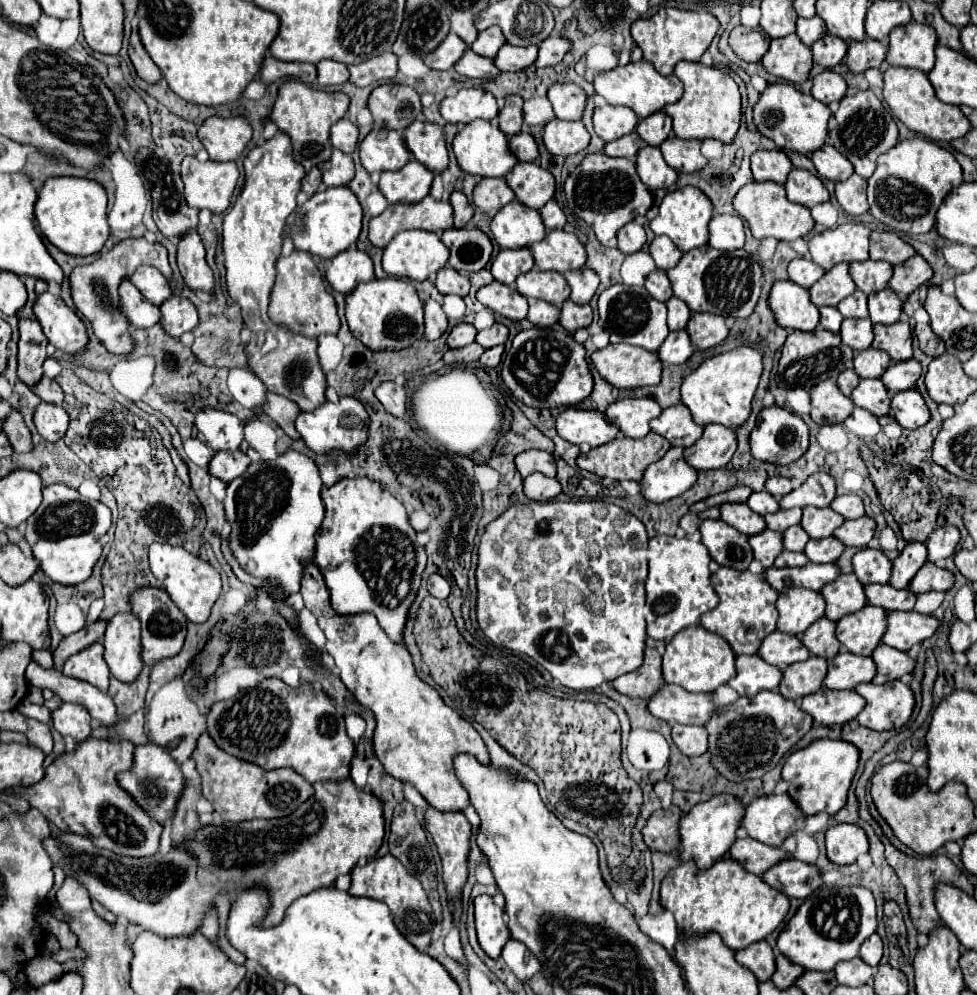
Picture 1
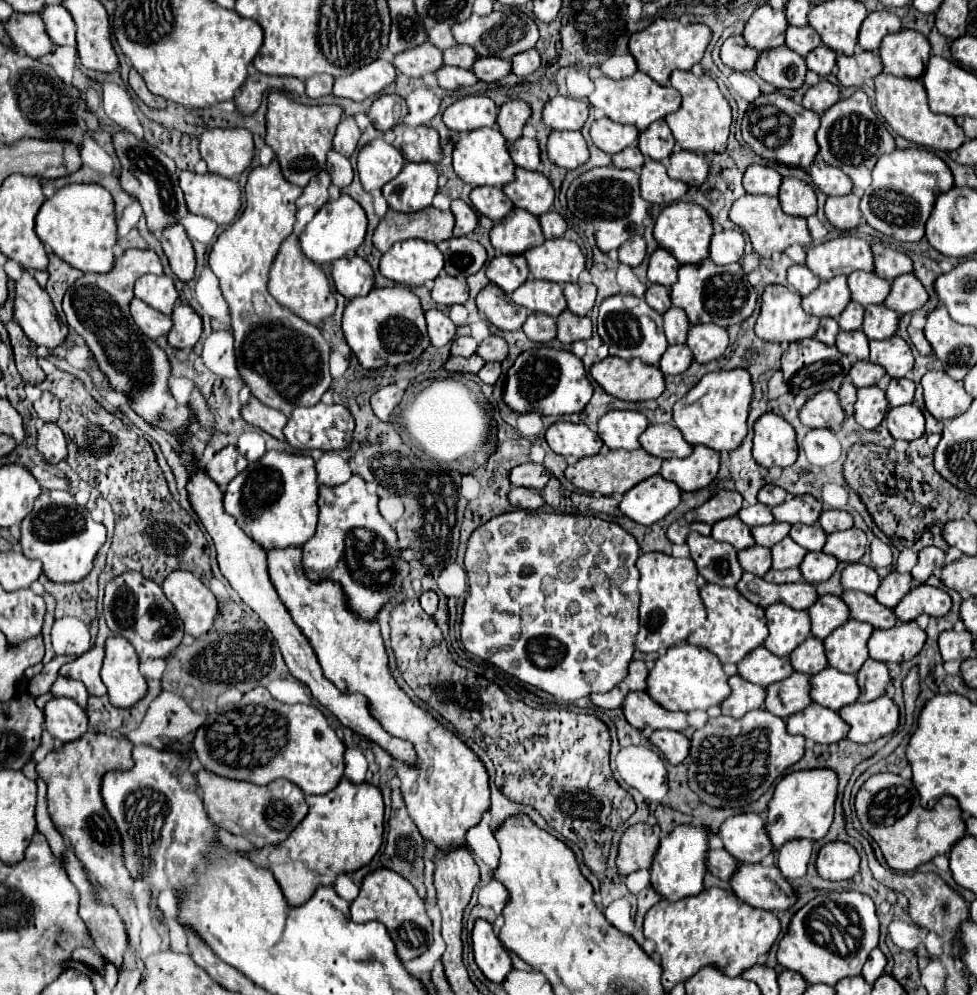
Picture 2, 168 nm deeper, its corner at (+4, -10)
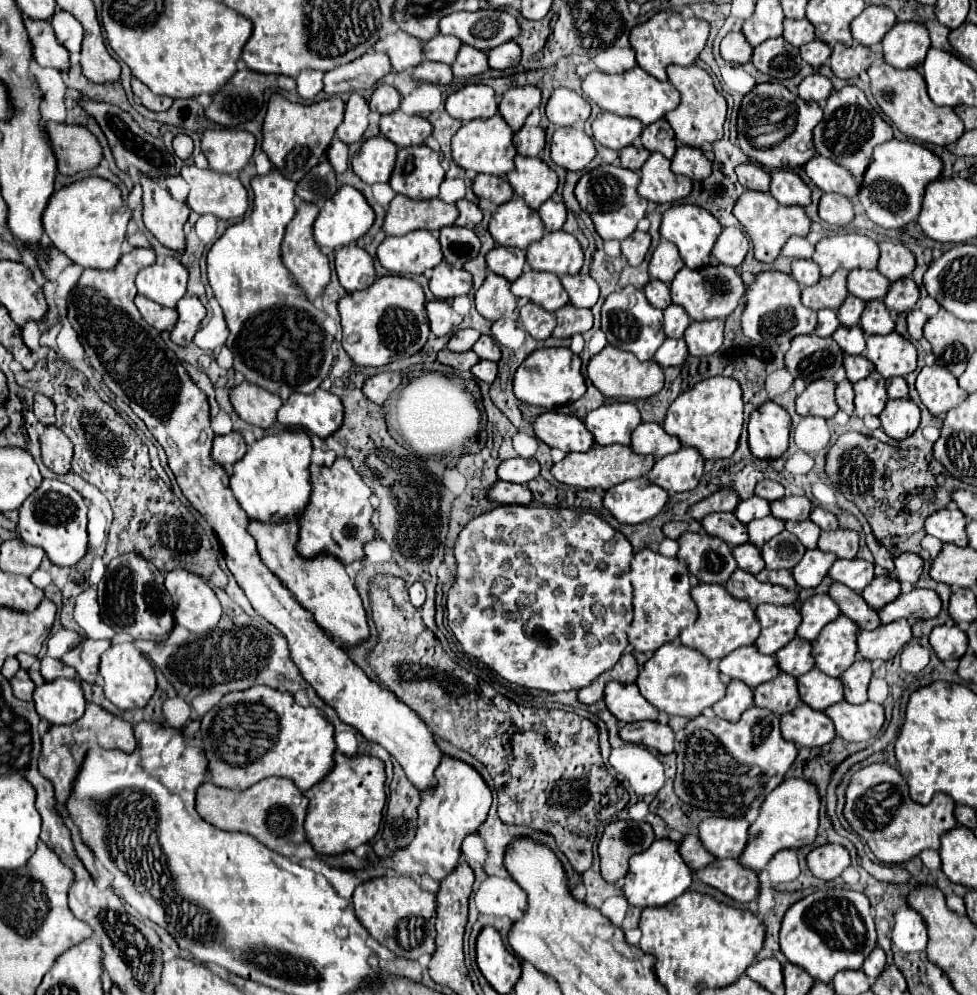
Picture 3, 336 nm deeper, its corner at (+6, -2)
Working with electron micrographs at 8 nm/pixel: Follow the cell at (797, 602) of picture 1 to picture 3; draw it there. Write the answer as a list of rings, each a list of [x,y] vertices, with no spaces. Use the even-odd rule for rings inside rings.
[[[760,604],[756,608],[756,616],[762,624],[762,632],[756,640],[762,654],[776,654],[790,640],[794,640],[798,624],[802,622],[800,612],[794,606]]]

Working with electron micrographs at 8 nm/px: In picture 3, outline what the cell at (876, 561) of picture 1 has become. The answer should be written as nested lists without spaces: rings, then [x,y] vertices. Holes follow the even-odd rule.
[[[854,558],[854,560],[836,560],[834,566],[830,568],[828,576],[834,582],[846,584],[848,588],[862,592],[874,578],[874,564]]]

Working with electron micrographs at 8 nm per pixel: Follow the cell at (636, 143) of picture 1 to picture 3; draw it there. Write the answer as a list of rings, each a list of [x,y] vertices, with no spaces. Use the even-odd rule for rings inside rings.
[[[632,144],[620,150],[620,166],[628,168],[628,170],[640,170],[642,164],[646,162],[646,158],[650,156],[650,152],[642,146],[642,144]]]

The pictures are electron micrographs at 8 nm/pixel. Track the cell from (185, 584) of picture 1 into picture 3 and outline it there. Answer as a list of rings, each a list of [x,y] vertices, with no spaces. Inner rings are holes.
[[[176,568],[166,574],[166,588],[174,602],[176,624],[196,634],[218,624],[222,616],[220,600],[198,574]]]

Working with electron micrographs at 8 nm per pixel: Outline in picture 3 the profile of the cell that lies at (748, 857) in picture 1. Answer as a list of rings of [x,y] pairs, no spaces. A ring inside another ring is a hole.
[[[684,836],[684,840],[680,842],[680,850],[682,850],[682,858],[686,858],[692,870],[702,870],[716,860],[716,856],[704,848],[698,836]]]

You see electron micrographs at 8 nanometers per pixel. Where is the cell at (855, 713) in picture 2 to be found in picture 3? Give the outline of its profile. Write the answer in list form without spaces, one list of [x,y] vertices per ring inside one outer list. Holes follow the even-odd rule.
[[[842,700],[824,712],[832,718],[836,732],[848,742],[868,742],[876,738],[886,720],[884,706],[870,700],[862,704]]]

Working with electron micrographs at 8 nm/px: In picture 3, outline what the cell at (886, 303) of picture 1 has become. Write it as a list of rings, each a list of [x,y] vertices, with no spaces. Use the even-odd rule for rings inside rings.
[[[870,300],[866,302],[866,310],[862,312],[860,326],[866,334],[890,334],[894,330],[894,320],[884,302]]]

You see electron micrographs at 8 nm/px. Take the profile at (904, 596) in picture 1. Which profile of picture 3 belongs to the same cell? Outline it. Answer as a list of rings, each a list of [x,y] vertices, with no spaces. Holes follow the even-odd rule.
[[[834,582],[828,590],[828,594],[834,598],[834,602],[840,606],[840,612],[848,618],[852,618],[862,630],[874,630],[880,626],[880,616],[878,616],[878,610],[874,610],[872,606],[866,604],[866,600],[850,590],[848,586],[844,584],[838,584]]]

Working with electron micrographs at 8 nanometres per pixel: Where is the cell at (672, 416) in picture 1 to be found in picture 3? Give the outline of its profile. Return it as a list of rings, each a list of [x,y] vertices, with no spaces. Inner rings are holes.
[[[642,422],[632,434],[632,450],[638,450],[638,454],[652,454],[656,458],[662,458],[666,454],[678,452],[680,448],[682,442],[670,436],[662,424],[656,422]]]

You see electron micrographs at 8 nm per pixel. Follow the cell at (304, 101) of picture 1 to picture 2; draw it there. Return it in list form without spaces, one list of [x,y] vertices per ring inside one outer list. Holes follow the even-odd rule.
[[[270,92],[266,112],[266,144],[274,150],[274,156],[280,162],[282,174],[288,182],[304,188],[310,182],[310,178],[326,166],[326,154],[332,148],[334,130],[340,120],[340,106],[304,106],[286,98],[286,94],[282,92]]]

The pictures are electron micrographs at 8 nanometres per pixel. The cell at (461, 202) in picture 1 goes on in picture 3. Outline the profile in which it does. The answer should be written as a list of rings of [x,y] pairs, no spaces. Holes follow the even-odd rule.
[[[458,200],[456,202],[456,208],[458,208],[458,218],[456,218],[456,224],[458,226],[466,226],[466,228],[474,228],[480,220],[482,220],[482,210],[470,202],[470,200]]]

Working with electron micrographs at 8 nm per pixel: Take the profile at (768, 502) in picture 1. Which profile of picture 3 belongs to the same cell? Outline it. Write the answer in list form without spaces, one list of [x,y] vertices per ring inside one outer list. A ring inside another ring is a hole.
[[[752,496],[748,500],[742,500],[738,506],[736,506],[736,512],[738,520],[742,524],[748,524],[756,518],[764,518],[770,514],[770,502],[768,500],[762,500],[760,496]]]

